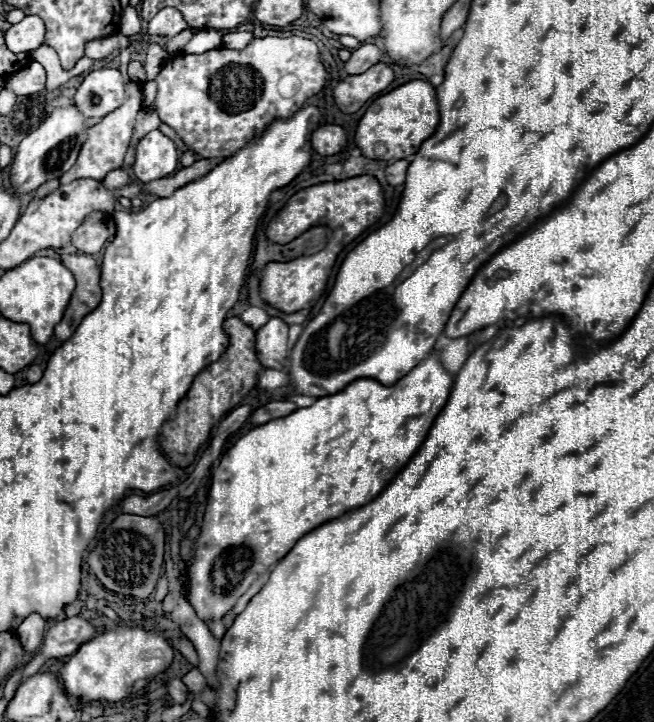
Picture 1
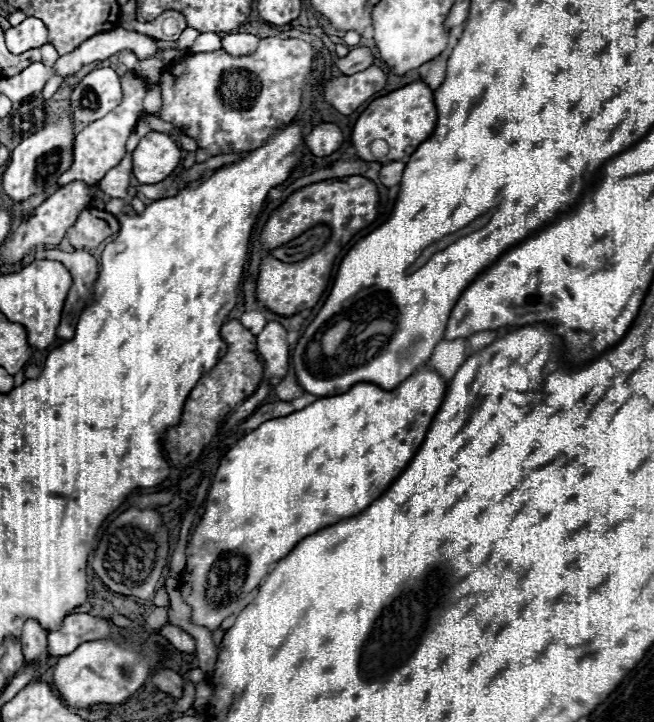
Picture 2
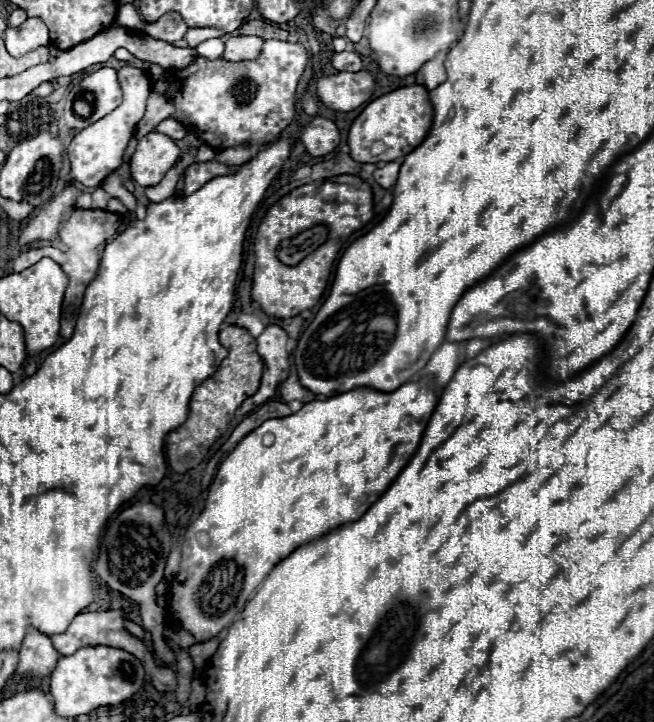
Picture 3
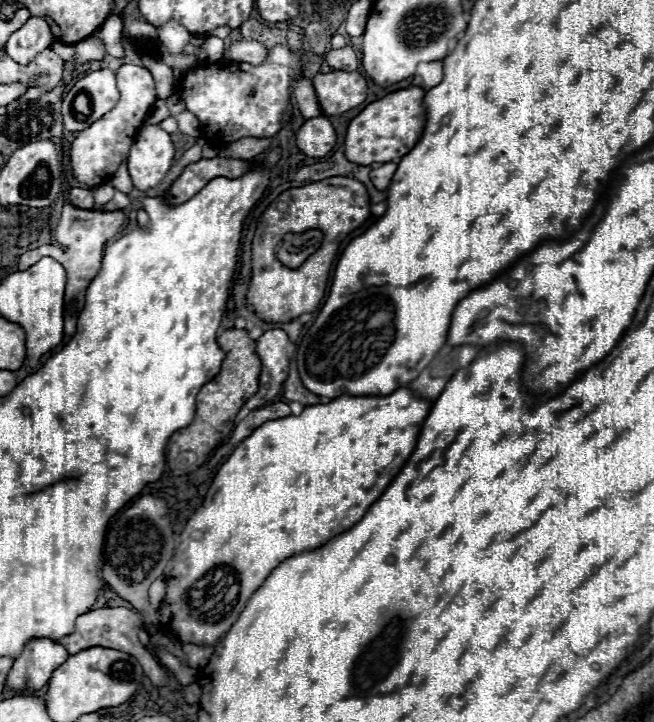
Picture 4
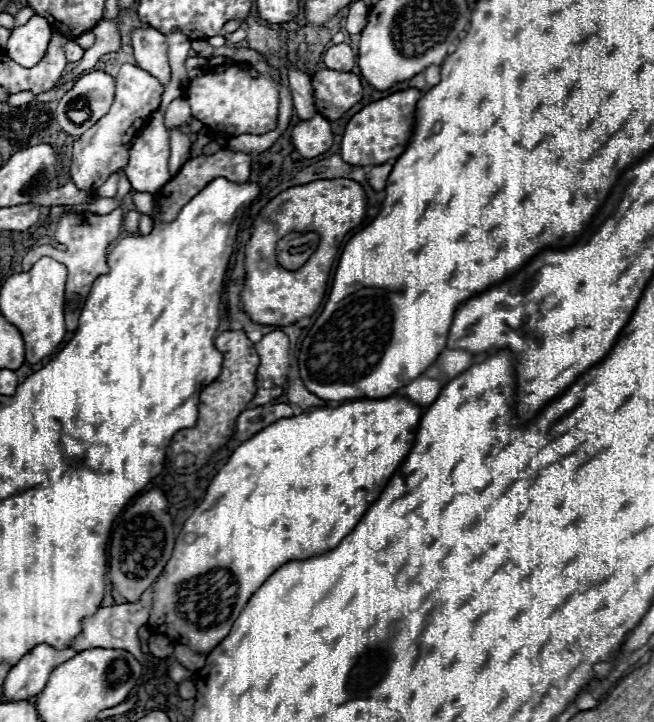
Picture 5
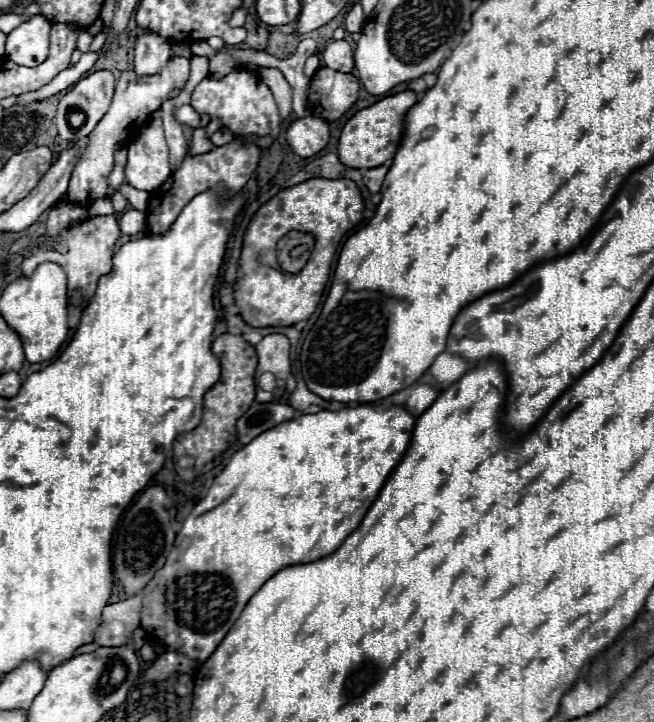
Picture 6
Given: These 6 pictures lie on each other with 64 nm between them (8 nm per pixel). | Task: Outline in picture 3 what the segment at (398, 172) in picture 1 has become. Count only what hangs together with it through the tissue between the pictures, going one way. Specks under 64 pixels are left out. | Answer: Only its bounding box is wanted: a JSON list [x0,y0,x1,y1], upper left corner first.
[374,160,402,188]

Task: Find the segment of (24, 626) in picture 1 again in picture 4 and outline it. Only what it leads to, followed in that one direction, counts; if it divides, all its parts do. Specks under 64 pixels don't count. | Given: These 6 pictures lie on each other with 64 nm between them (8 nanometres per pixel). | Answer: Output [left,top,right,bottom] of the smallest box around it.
[8,638,70,692]

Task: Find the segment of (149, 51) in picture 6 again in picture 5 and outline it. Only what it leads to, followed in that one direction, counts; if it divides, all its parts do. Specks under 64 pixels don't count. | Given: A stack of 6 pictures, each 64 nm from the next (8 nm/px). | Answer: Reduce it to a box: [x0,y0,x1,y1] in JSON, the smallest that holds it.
[132,28,170,84]

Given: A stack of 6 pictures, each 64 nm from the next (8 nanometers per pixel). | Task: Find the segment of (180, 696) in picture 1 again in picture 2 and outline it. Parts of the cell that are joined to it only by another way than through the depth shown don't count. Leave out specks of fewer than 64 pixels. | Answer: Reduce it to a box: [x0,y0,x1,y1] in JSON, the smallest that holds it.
[152,670,184,698]

